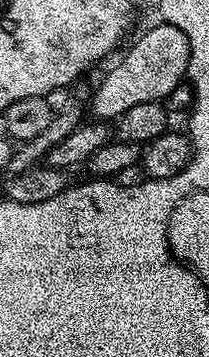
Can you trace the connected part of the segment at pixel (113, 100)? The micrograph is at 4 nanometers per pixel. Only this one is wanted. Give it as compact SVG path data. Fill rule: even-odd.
M155 22L155 27L150 27L130 48L126 56L103 77L94 91L94 115L98 121L114 121L123 115L132 105L144 105L144 101L166 101L166 98L177 89L187 78L190 69L190 42L185 33L176 29L171 23Z

